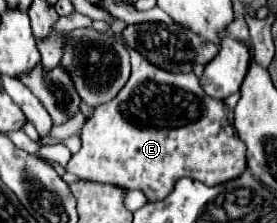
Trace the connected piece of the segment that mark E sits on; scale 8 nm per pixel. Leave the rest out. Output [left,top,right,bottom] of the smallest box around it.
[67,51,247,201]

